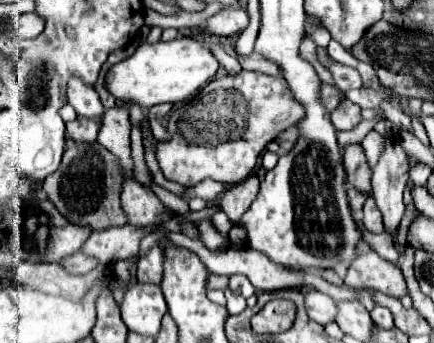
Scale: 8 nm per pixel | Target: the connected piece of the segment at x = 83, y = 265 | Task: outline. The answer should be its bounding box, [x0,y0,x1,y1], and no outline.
[59,252,97,274]

